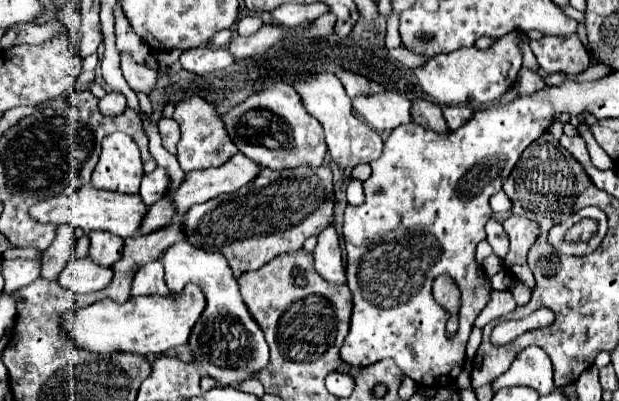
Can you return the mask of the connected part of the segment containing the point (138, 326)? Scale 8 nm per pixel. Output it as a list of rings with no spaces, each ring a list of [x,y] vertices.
[[[188,284],[182,294],[162,296],[132,296],[124,304],[114,300],[102,300],[92,306],[80,308],[76,312],[64,312],[60,322],[62,336],[74,344],[74,348],[82,348],[94,354],[110,354],[112,352],[136,352],[140,356],[146,354],[164,354],[176,346],[188,342],[190,330],[200,318],[206,306],[204,294],[196,284]]]

